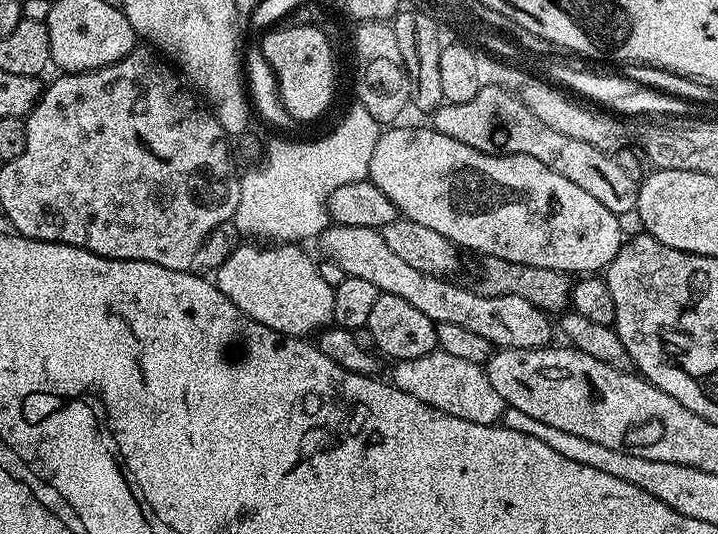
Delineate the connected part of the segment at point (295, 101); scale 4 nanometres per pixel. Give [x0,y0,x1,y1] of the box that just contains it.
[258,25,336,122]

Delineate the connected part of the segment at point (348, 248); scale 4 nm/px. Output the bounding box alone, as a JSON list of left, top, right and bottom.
[319,223,554,349]

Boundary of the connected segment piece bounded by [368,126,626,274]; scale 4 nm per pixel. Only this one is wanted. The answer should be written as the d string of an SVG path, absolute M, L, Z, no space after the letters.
M392 126L381 131L378 142L374 146L374 158L370 158L368 179L374 186L378 186L378 190L382 190L382 194L386 194L390 198L390 202L394 202L401 217L436 230L438 234L444 235L460 250L469 248L472 252L480 252L481 257L506 258L506 262L522 262L526 266L542 266L546 270L558 270L565 274L573 274L572 272L600 274L616 257L621 244L626 239L622 230L619 229L617 213L606 210L606 206L602 206L602 202L597 202L591 194L586 194L586 190L574 186L574 182L562 178L562 174L554 174L554 170L550 170L550 166L542 166L542 162L538 162L538 158L530 158L521 152L513 156L491 156L485 152L474 150L474 146L466 146L466 142L454 142L454 138L446 138L446 134L436 131L431 126L425 126L425 128L396 127L400 126Z

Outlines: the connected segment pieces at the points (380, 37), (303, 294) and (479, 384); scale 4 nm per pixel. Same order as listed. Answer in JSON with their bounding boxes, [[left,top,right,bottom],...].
[[356,20,412,126],[214,242,334,337],[390,350,504,425]]

